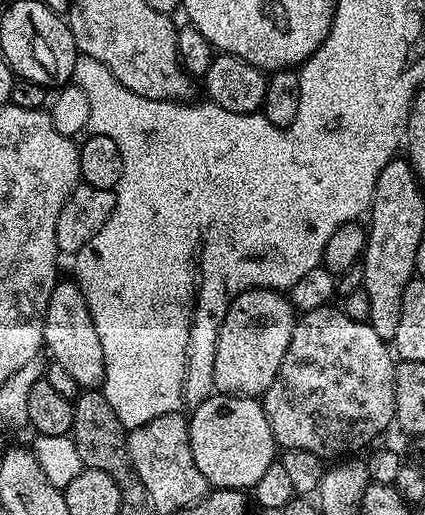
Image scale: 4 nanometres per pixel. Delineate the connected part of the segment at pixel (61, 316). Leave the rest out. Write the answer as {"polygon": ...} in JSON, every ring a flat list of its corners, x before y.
{"polygon":[[75,280,57,281,56,287,50,292,50,300,44,313,44,350,52,353,51,361,62,364,62,369,72,379,78,380,81,388,94,390,103,383,102,340,98,340,98,328,94,328,86,296]]}

